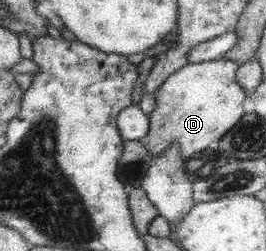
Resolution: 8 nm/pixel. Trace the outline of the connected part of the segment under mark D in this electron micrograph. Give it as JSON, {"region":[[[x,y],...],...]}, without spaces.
{"region":[[[225,58],[202,63],[185,65],[182,69],[175,71],[164,85],[155,93],[157,108],[151,117],[151,135],[144,141],[153,159],[163,154],[163,151],[170,146],[178,146],[186,159],[186,173],[188,179],[195,184],[202,178],[208,177],[212,171],[226,165],[232,157],[218,150],[218,143],[229,133],[233,127],[245,116],[244,103],[249,95],[241,83],[237,80],[237,73],[240,67],[237,61]]]}

